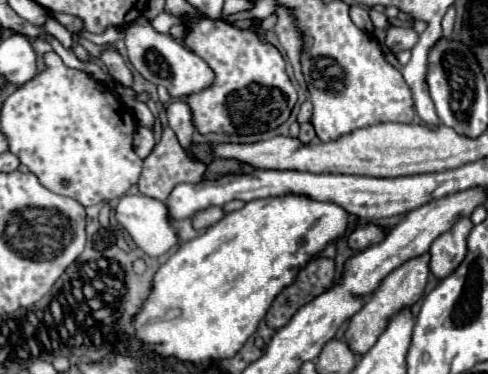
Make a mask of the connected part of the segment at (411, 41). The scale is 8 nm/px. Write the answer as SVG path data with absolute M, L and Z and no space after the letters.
M389 26L387 28L387 38L385 38L385 46L391 52L401 52L401 50L411 50L419 40L419 34L413 28L405 28L405 26Z

